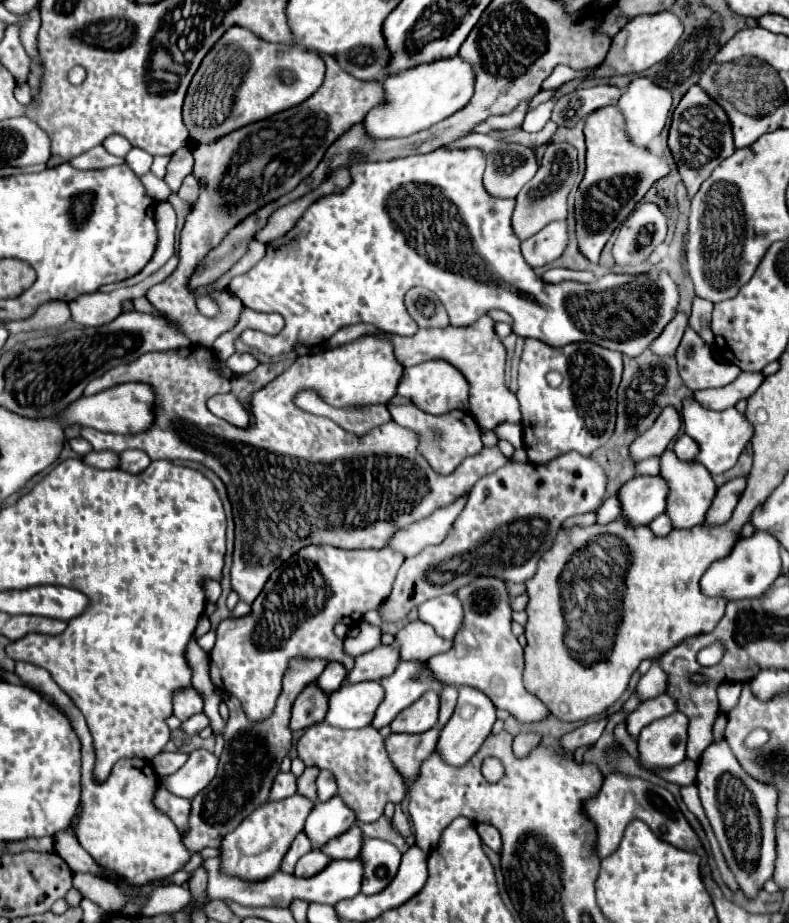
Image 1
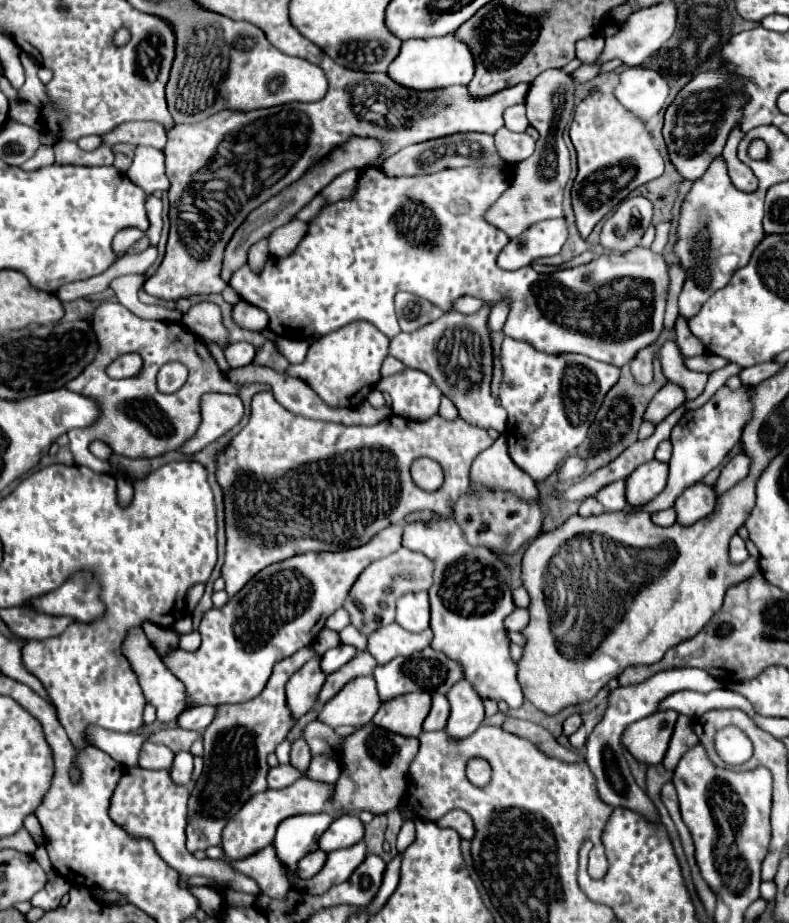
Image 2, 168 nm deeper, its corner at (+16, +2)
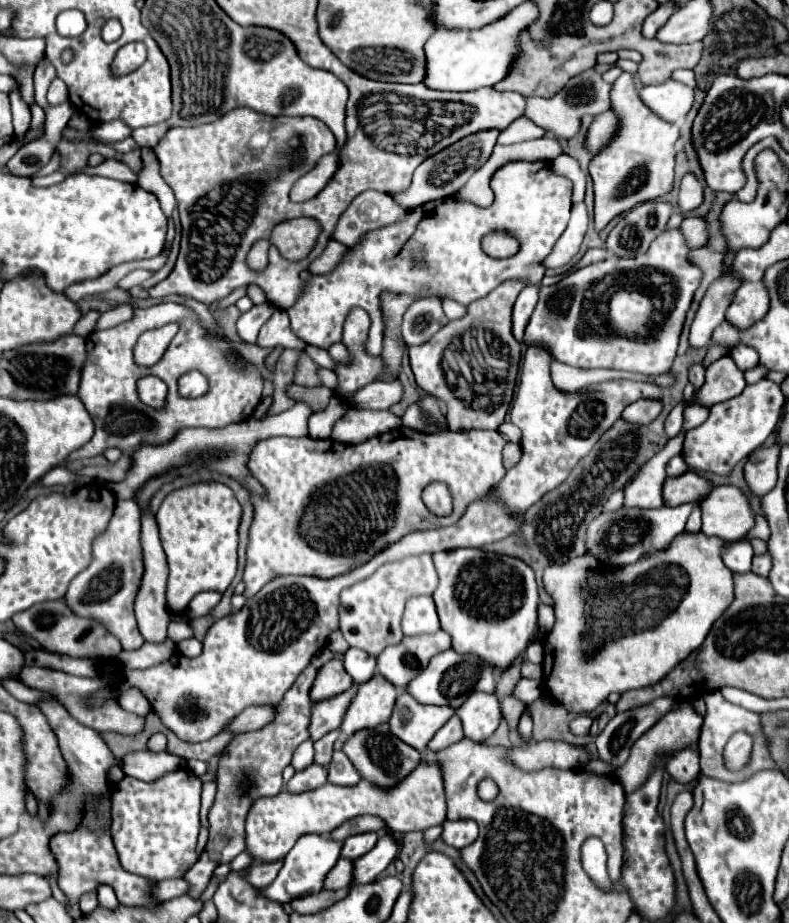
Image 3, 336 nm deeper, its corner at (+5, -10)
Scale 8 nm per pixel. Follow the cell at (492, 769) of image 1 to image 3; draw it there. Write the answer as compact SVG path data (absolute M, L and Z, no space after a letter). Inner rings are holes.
M483 780L483 782L479 782L479 796L481 796L483 800L495 798L495 796L497 796L497 786L495 786L495 782L493 782L493 780Z

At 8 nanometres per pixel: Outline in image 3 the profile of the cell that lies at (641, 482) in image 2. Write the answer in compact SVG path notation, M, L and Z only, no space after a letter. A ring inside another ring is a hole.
M685 472L677 478L667 478L663 486L663 498L667 506L679 506L683 502L701 502L709 490L711 482L695 472Z

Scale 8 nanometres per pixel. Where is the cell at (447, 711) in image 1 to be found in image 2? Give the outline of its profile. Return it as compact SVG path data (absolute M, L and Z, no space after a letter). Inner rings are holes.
M434 694L432 696L432 708L424 720L424 730L442 730L446 720L448 720L448 712L450 712L450 706L448 706L446 696Z

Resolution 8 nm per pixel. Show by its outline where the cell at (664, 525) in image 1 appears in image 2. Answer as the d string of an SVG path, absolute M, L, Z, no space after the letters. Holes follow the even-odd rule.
M674 508L658 510L656 514L652 514L652 522L658 524L658 526L672 526L674 520L676 520L676 512L674 512Z

